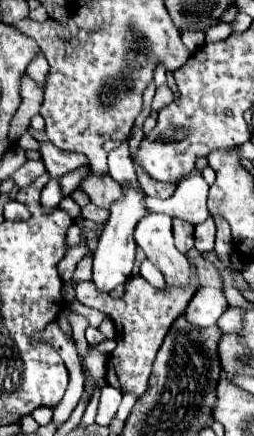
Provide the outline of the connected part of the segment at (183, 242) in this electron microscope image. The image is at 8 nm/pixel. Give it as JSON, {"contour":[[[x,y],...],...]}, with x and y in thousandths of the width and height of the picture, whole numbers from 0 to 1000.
{"contour":[[[677,505],[677,537],[685,537],[685,560],[717,583],[764,569],[764,518],[756,514],[724,514],[724,505]]]}

